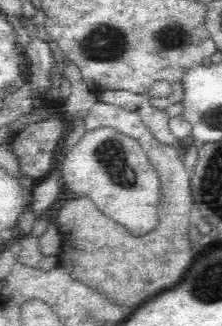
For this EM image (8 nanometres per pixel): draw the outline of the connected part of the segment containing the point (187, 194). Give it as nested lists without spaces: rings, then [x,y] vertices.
[[[97,102],[89,116],[85,116],[85,130],[93,132],[97,128],[115,128],[133,140],[139,140],[143,150],[149,156],[155,172],[159,174],[161,192],[159,192],[159,224],[153,232],[145,236],[131,236],[123,224],[113,222],[105,214],[97,210],[97,206],[85,196],[75,198],[63,204],[57,212],[57,226],[61,234],[61,248],[57,252],[57,266],[65,268],[65,272],[89,288],[105,294],[117,306],[139,306],[151,296],[163,294],[169,288],[175,288],[185,272],[191,270],[191,264],[197,258],[197,250],[191,250],[189,228],[195,220],[193,196],[191,196],[191,174],[185,164],[177,156],[177,150],[169,144],[161,144],[141,122],[139,114],[119,108],[115,104]]]

